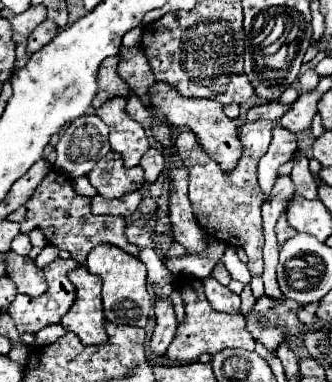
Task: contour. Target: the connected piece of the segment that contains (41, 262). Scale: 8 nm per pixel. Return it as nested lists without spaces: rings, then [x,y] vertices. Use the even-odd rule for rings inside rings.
[[[47,243],[47,245],[43,247],[43,251],[39,253],[39,257],[35,259],[35,265],[37,265],[39,269],[43,269],[47,263],[51,263],[51,261],[57,259],[57,257],[59,257],[59,249],[57,249],[55,245],[49,245],[49,243]]]

